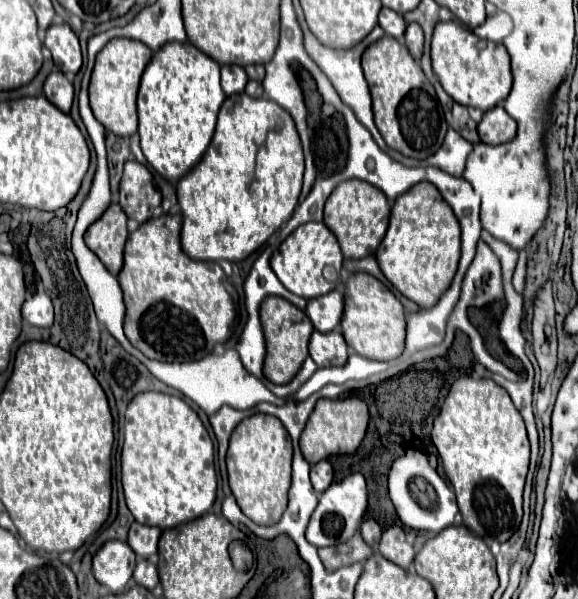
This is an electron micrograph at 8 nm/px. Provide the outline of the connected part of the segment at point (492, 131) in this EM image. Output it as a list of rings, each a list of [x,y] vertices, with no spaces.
[[[498,104],[492,110],[484,112],[478,124],[478,134],[480,134],[480,140],[486,144],[510,142],[516,136],[516,120],[508,116],[502,104]]]

